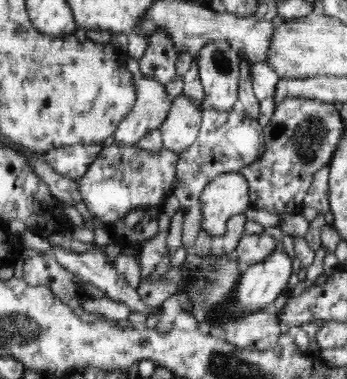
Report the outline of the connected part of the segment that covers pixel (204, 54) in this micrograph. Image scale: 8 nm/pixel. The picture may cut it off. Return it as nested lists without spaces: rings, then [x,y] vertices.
[[[207,42],[195,56],[204,87],[202,107],[229,111],[238,106],[239,54],[227,42]]]

